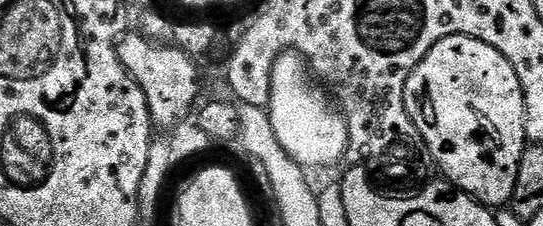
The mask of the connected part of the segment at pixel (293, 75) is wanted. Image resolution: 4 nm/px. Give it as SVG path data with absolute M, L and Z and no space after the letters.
M284 52L278 58L270 78L270 98L266 111L274 126L274 134L278 134L278 142L282 142L282 150L286 150L286 154L290 154L290 158L294 158L294 162L301 164L305 170L328 168L344 160L344 152L348 149L348 121L334 107L325 89L310 75L303 56L296 52Z

